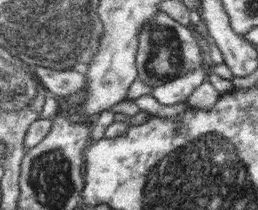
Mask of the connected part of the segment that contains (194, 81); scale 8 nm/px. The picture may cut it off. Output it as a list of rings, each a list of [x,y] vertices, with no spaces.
[[[203,60],[203,66],[193,68],[190,72],[171,80],[170,82],[155,86],[151,90],[151,96],[161,105],[170,106],[180,104],[192,94],[195,88],[198,88],[204,77],[207,77],[207,67]]]

